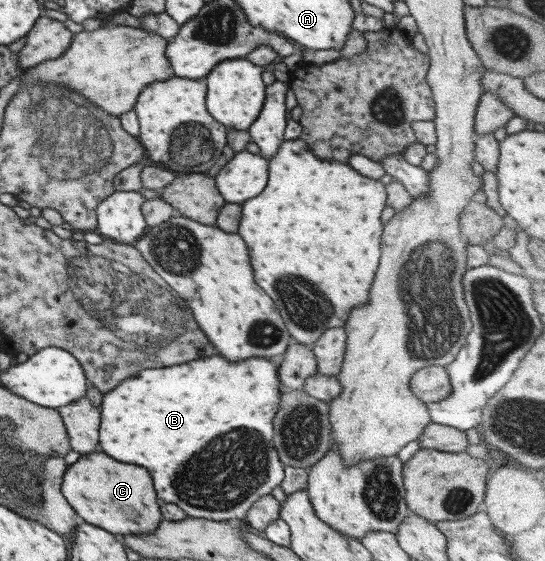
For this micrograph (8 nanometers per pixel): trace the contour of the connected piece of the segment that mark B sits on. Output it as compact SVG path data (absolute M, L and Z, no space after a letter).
M212 356L212 358L206 358L206 360L192 360L188 364L176 364L172 368L148 368L140 370L134 378L122 380L112 392L108 392L108 394L102 396L98 444L100 444L102 452L108 454L114 460L146 468L150 472L156 496L160 500L164 500L164 502L176 504L188 517L242 523L246 516L246 511L252 504L260 497L270 495L270 492L276 486L279 486L283 480L283 464L280 462L276 449L272 444L272 419L274 419L276 411L278 411L280 402L276 367L278 367L277 359L260 358L260 356L248 358L248 360L238 360L238 362L228 362L222 356Z

